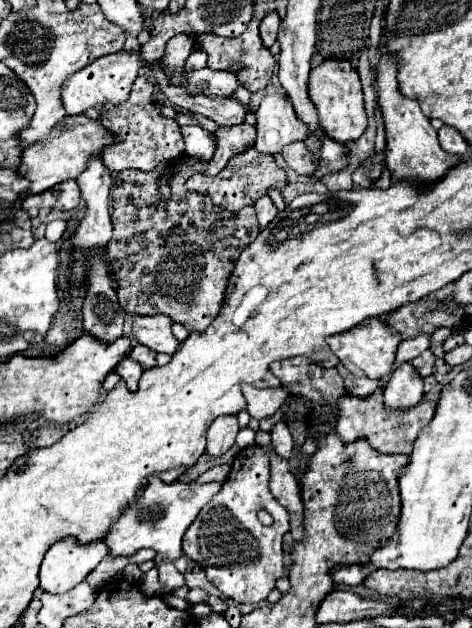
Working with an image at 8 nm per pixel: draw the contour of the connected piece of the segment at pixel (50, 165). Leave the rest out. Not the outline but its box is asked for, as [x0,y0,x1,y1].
[18,114,114,194]

